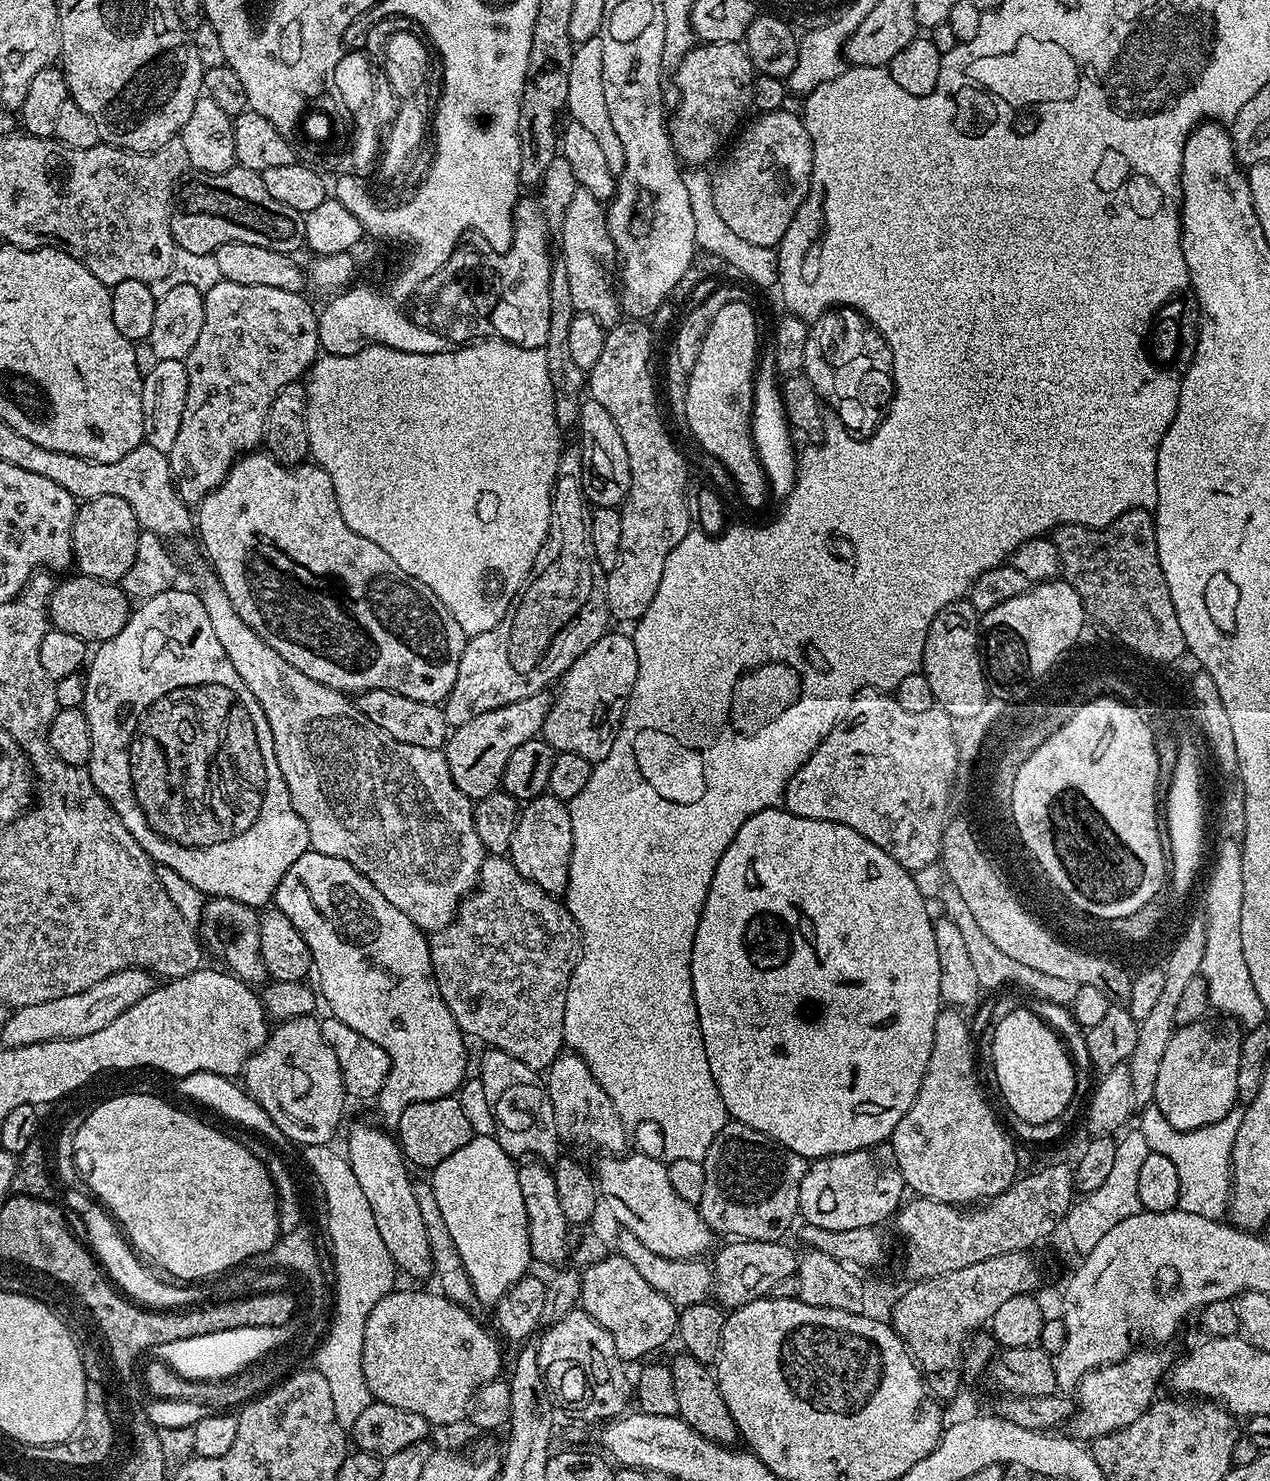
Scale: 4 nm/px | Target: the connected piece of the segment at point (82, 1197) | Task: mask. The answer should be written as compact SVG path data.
M68 1190L64 1193L66 1194L63 1203L69 1209L72 1207L76 1211L77 1218L84 1223L84 1228L88 1231L86 1243L100 1267L104 1269L108 1279L129 1300L149 1310L179 1310L208 1301L239 1300L242 1294L247 1293L253 1287L251 1284L260 1276L258 1269L245 1267L244 1273L240 1273L240 1270L223 1273L220 1279L214 1282L214 1286L209 1288L202 1288L196 1283L171 1285L164 1282L162 1278L154 1278L149 1271L145 1271L142 1262L138 1262L138 1258L132 1253L132 1245L128 1243L120 1225L112 1219L112 1215L103 1204L97 1202L84 1190Z

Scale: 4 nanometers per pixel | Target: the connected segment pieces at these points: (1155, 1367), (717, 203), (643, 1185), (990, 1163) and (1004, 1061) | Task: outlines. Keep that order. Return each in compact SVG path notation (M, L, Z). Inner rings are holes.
M1133 1350L1120 1361L1119 1364L1108 1364L1104 1368L1095 1368L1092 1372L1088 1372L1080 1379L1078 1385L1078 1393L1080 1392L1080 1404L1078 1400L1078 1411L1074 1416L1074 1425L1076 1424L1075 1435L1081 1441L1091 1442L1105 1436L1111 1432L1117 1432L1119 1428L1130 1426L1130 1422L1134 1422L1134 1418L1138 1418L1152 1405L1152 1401L1157 1399L1156 1392L1162 1388L1162 1381L1165 1379L1166 1373L1169 1371L1169 1361L1164 1361L1164 1356L1160 1352L1139 1352Z
M783 108L757 115L735 137L736 145L727 149L728 157L719 161L720 169L711 173L714 207L719 217L745 242L776 248L786 234L786 226L794 222L794 214L802 206L812 181L812 146L803 119Z
M636 1152L633 1156L624 1154L615 1158L604 1158L597 1168L594 1168L594 1175L598 1185L598 1191L602 1197L603 1207L608 1207L608 1212L621 1225L623 1231L634 1234L642 1246L654 1250L654 1254L662 1254L662 1258L674 1258L675 1260L695 1260L703 1257L703 1252L711 1253L712 1239L714 1233L712 1228L700 1216L700 1209L697 1205L678 1198L674 1186L670 1186L670 1174L668 1165L663 1159L655 1160L652 1156L643 1156Z
M945 1007L938 1014L938 1018L934 1022L934 1050L930 1050L930 1062L926 1066L926 1074L922 1078L922 1086L918 1090L918 1098L914 1098L910 1110L906 1110L906 1114L902 1114L902 1122L898 1122L898 1126L894 1126L890 1143L894 1150L894 1158L898 1158L898 1170L902 1170L902 1178L905 1185L911 1191L913 1188L916 1191L913 1193L917 1197L957 1206L976 1206L981 1202L991 1200L993 1196L998 1196L1012 1187L1013 1180L1017 1179L1018 1171L1016 1172L1016 1148L1012 1145L1013 1137L1009 1135L1006 1128L1006 1133L1004 1133L1003 1126L996 1121L996 1116L992 1113L992 1108L988 1105L988 1100L984 1097L983 1090L980 1089L980 1080L976 1077L976 1044L972 1041L972 1032L968 1029L964 1016L965 1013L963 1011L949 1007Z
M1016 1006L1013 1011L1002 1018L992 1029L992 1068L996 1071L996 1084L1000 1087L1000 1096L1008 1103L1009 1113L1026 1122L1041 1124L1065 1115L1068 1103L1076 1095L1077 1069L1072 1057L1065 1047L1064 1040L1055 1029L1044 1023L1032 1012L1031 1007Z

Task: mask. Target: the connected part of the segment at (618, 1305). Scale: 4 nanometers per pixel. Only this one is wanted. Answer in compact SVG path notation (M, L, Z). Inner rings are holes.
M609 1254L580 1272L579 1307L598 1326L602 1326L614 1338L614 1350L618 1350L620 1359L625 1362L631 1360L643 1361L647 1352L656 1352L668 1339L677 1335L676 1305L670 1302L642 1274L638 1274L636 1267L619 1254Z

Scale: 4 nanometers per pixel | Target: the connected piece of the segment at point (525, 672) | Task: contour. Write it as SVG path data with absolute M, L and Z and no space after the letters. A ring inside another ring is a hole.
M565 447L560 454L556 481L552 487L550 526L530 574L512 599L502 622L498 622L494 630L486 630L471 637L462 650L458 678L454 678L454 686L442 705L446 722L452 728L470 722L470 718L478 718L478 714L522 702L522 698L530 698L545 691L551 680L552 683L559 681L565 670L609 631L610 617L606 598L608 577L598 562L598 554L594 554L594 542L590 539L592 509L593 505L589 504L588 495L584 493L584 463L579 447Z

